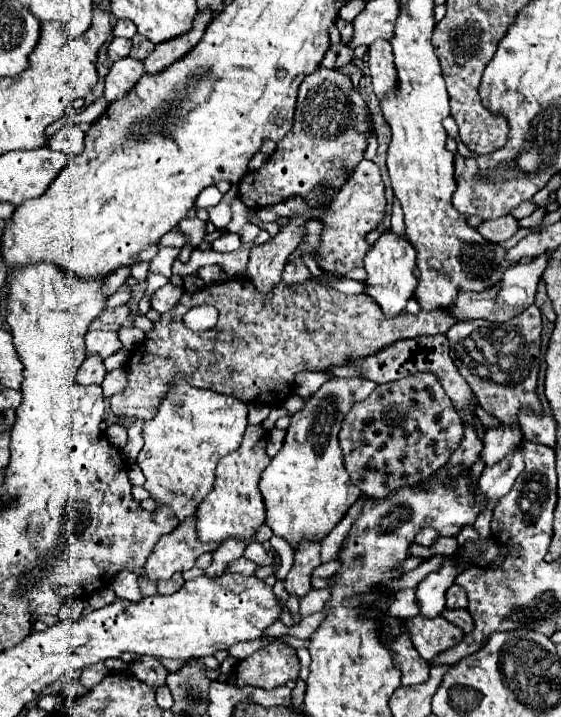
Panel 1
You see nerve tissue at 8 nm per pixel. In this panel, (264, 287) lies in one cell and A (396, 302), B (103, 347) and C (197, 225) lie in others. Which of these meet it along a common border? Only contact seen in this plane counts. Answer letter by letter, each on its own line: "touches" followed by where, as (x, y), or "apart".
A: apart
B: apart
C: apart

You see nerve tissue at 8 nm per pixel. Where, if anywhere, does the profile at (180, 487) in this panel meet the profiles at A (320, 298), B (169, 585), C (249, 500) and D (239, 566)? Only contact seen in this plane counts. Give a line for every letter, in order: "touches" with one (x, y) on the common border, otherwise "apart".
A: touches (195, 387)
B: apart
C: touches (216, 468)
D: apart

